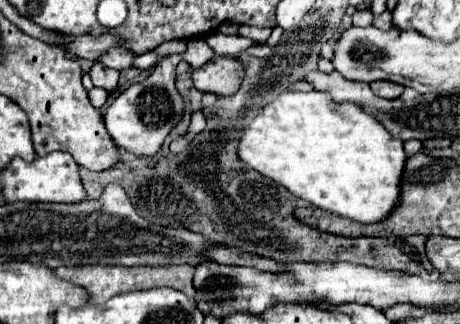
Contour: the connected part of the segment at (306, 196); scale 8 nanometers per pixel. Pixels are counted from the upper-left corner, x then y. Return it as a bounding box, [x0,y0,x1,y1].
[237,91,407,223]

